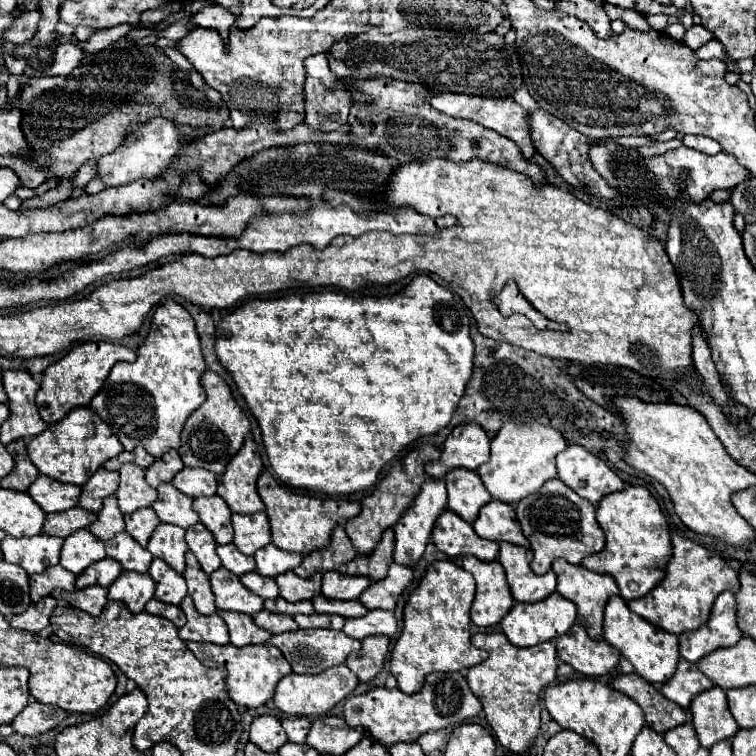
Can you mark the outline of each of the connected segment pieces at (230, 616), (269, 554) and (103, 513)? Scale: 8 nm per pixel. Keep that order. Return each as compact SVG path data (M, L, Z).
M217 611L219 617L225 619L229 627L229 637L231 645L235 647L245 647L245 645L263 645L271 639L271 633L257 627L253 623L253 617L243 615L243 613L231 613L231 611Z
M269 543L269 545L265 545L263 549L259 549L255 553L255 561L257 561L257 573L259 575L263 575L263 577L277 577L281 573L293 571L295 567L299 567L303 557L295 555L295 553L281 551L273 543Z
M111 495L103 501L103 509L97 515L97 521L91 523L89 531L101 539L101 541L109 541L111 537L115 537L117 533L125 531L125 521L123 521L123 513L117 507L117 499Z

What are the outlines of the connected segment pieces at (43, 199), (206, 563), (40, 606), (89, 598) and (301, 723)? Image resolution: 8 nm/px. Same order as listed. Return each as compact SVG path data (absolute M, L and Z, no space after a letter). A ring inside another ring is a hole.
M65 177L65 179L59 179L57 181L57 187L49 189L47 193L43 195L37 195L33 199L27 199L23 201L21 207L43 207L43 205L53 205L53 203L59 203L59 201L65 201L67 197L71 197L73 193L73 179L71 177Z
M195 523L187 529L187 543L191 553L197 557L199 565L203 567L203 571L207 575L211 575L215 569L219 569L221 559L217 555L217 541L213 537L213 533L203 525L203 523Z
M45 599L39 603L33 603L27 607L27 611L23 611L11 619L11 627L39 633L41 629L45 629L49 625L49 617L51 617L53 609L55 609L53 603L45 603Z
M93 585L93 587L85 587L81 591L73 591L73 593L61 593L61 599L67 601L71 607L81 609L93 617L101 615L101 611L107 605L107 589Z
M291 717L291 719L283 719L283 727L291 743L305 743L311 723L305 717Z

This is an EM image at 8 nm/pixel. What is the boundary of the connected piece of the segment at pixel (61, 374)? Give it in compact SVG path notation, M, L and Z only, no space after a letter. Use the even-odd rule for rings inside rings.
M87 341L73 347L63 359L49 365L47 371L43 373L41 389L37 391L37 407L39 407L41 419L45 423L57 423L73 407L89 405L93 395L101 389L101 385L109 377L111 367L117 361L135 361L135 359L137 359L137 353L133 349L119 343L109 343L109 341Z

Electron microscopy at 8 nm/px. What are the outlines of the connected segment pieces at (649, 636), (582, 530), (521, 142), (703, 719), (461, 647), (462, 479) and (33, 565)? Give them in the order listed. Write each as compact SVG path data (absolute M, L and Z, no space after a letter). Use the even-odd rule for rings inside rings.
M613 595L605 607L603 629L605 641L615 647L623 657L627 657L635 667L635 673L639 673L643 679L647 679L649 683L665 683L667 679L671 679L679 663L679 641L673 633L667 633L635 615L627 607L627 601L623 601L623 597L619 595Z
M561 479L547 481L547 485L543 485L537 493L519 501L515 507L515 513L535 553L531 561L531 569L537 575L545 575L551 569L551 563L559 557L577 565L581 563L583 557L599 553L605 547L605 535L595 519L595 507L587 499L571 491L571 487L567 487ZM587 535L593 537L591 545L583 541Z
M439 93L439 95L431 95L427 97L427 103L449 115L449 117L459 117L459 119L469 119L469 121L475 121L483 127L489 127L489 129L495 129L497 133L509 137L511 141L517 143L517 147L521 149L523 153L523 159L531 159L531 155L535 153L535 147L531 143L531 135L529 135L529 125L525 121L525 115L527 111L523 107L519 107L511 97L507 99L489 99L489 97L475 97L475 95L459 95L459 93Z
M711 687L697 695L691 703L691 713L699 743L707 749L719 741L731 739L739 731L739 725L727 707L725 691L719 687Z
M435 561L419 587L411 593L405 605L405 625L391 653L391 673L403 693L413 695L425 683L425 677L435 671L451 673L463 671L483 663L487 653L471 645L469 607L475 595L475 581L471 573L463 571L451 561Z
M451 471L445 483L449 493L447 507L467 523L473 523L481 507L491 501L489 491L485 491L485 485L475 471Z
M37 535L37 537L5 537L1 543L3 559L7 563L21 565L29 575L43 573L47 567L59 563L63 539Z

